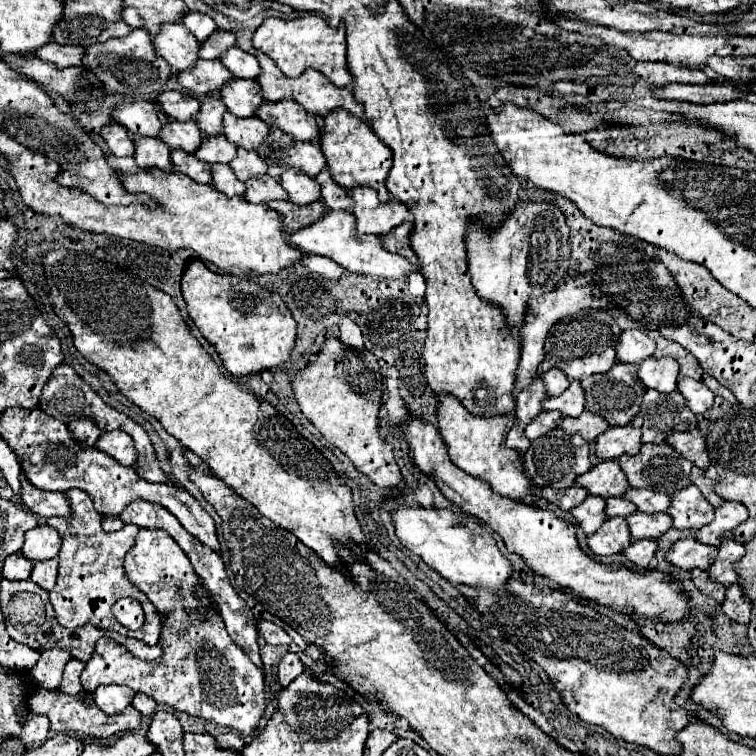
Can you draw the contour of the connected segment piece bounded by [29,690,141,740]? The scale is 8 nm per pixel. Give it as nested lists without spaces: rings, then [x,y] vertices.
[[[35,690],[29,698],[29,706],[37,714],[47,716],[49,724],[51,724],[49,728],[55,732],[81,732],[81,734],[87,734],[91,738],[97,736],[99,740],[105,740],[105,738],[111,740],[113,736],[135,730],[141,724],[141,714],[133,706],[127,706],[121,714],[105,714],[93,702],[93,696],[85,690],[81,690],[77,696],[69,696],[69,694],[63,694],[59,690]]]

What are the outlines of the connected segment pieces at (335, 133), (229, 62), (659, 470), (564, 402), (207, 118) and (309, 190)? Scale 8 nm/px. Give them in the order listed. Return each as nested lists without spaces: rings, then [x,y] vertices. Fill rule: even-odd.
[[[333,110],[333,114],[325,114],[321,124],[321,150],[327,160],[329,174],[333,180],[345,190],[367,186],[377,190],[383,202],[389,200],[389,192],[385,188],[385,178],[393,164],[393,152],[377,138],[377,134],[367,126],[367,122],[347,110]]]
[[[235,46],[233,50],[227,50],[225,54],[221,54],[219,60],[221,60],[221,62],[225,64],[225,68],[229,68],[231,74],[237,76],[237,78],[257,78],[259,70],[261,70],[257,58],[255,58],[253,54],[243,52],[239,46]]]
[[[643,444],[637,456],[621,456],[619,466],[633,488],[649,488],[673,494],[691,484],[691,462],[681,458],[669,444]]]
[[[571,382],[571,386],[561,396],[545,398],[543,410],[557,410],[563,416],[577,418],[585,410],[585,392],[579,382]]]
[[[211,96],[207,100],[203,100],[201,110],[197,112],[197,126],[201,128],[201,132],[205,134],[221,134],[223,132],[223,114],[227,112],[223,100],[219,96]]]
[[[297,170],[283,172],[281,174],[281,186],[289,194],[291,202],[297,202],[303,206],[319,200],[319,194],[321,194],[317,182],[313,178],[309,178],[307,174],[301,174]]]

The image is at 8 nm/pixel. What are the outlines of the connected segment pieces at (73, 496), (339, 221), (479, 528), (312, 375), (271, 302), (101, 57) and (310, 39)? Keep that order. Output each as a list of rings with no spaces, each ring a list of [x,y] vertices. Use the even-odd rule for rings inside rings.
[[[65,492],[65,498],[69,500],[71,510],[73,510],[71,518],[53,516],[47,520],[47,524],[53,526],[63,536],[63,546],[59,552],[59,578],[57,578],[57,586],[49,592],[57,622],[71,630],[77,626],[93,624],[97,628],[115,630],[123,636],[133,636],[133,638],[143,640],[149,646],[155,646],[159,642],[161,618],[159,618],[155,606],[145,598],[145,594],[141,594],[141,590],[137,590],[137,586],[131,586],[129,576],[125,574],[125,568],[123,568],[125,554],[133,548],[139,528],[129,524],[129,526],[123,526],[123,530],[119,530],[119,532],[111,532],[111,534],[103,532],[101,514],[97,514],[95,508],[89,508],[91,502],[89,502],[87,494]],[[123,596],[131,596],[141,602],[141,606],[145,610],[143,630],[125,630],[125,626],[121,626],[113,618],[111,606]]]
[[[325,210],[325,214],[317,220],[311,222],[309,226],[293,232],[289,236],[289,244],[293,248],[299,248],[307,254],[319,254],[331,258],[335,264],[341,268],[355,272],[355,274],[365,274],[365,276],[383,276],[383,278],[399,278],[405,276],[413,266],[407,262],[407,258],[399,254],[391,254],[381,246],[381,240],[373,234],[367,236],[357,236],[355,234],[355,218],[347,210]]]
[[[401,506],[391,514],[395,524],[395,534],[401,544],[423,558],[427,566],[439,572],[449,582],[465,584],[471,588],[499,590],[511,576],[509,560],[499,552],[493,536],[477,518],[463,512],[453,512],[447,508],[423,508],[423,506]]]
[[[327,338],[315,362],[295,372],[291,380],[297,404],[307,420],[325,436],[329,444],[339,448],[351,464],[383,488],[405,488],[405,480],[393,458],[393,448],[381,440],[377,432],[381,404],[381,376],[377,360],[369,350],[345,346],[337,338]]]
[[[191,258],[185,266],[181,294],[193,324],[215,348],[223,366],[233,376],[257,374],[289,360],[289,352],[295,344],[297,324],[279,294],[265,290],[253,280],[241,280],[241,284],[237,284],[237,276],[231,280],[231,276],[211,272],[197,258]]]
[[[133,30],[125,38],[113,38],[105,44],[93,44],[85,48],[83,54],[85,70],[93,70],[107,92],[119,92],[131,100],[157,100],[163,92],[163,84],[173,76],[171,66],[157,56],[151,44],[151,34],[147,30]]]
[[[309,14],[295,20],[267,18],[257,28],[253,44],[257,50],[263,50],[289,78],[297,78],[303,70],[315,68],[321,70],[339,88],[349,86],[353,80],[345,58],[345,28],[331,28],[327,20],[317,14]]]

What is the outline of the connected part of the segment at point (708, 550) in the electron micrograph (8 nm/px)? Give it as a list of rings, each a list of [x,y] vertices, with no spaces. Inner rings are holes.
[[[693,536],[689,538],[683,538],[683,540],[677,540],[671,550],[667,552],[667,562],[677,566],[677,568],[683,568],[683,570],[693,570],[693,568],[701,568],[701,570],[707,570],[713,560],[717,556],[717,548],[715,546],[707,546],[707,544],[699,544]]]

